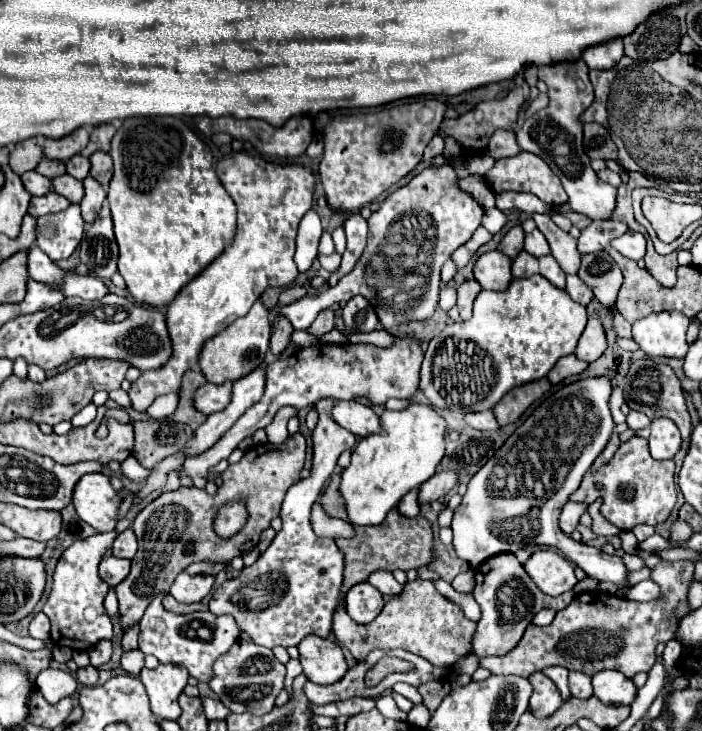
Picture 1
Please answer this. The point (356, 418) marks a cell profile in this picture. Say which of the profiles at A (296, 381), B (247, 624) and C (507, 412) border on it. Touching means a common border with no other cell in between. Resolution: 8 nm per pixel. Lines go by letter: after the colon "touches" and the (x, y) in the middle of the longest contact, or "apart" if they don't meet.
A: touches (346, 399)
B: touches (339, 423)
C: apart

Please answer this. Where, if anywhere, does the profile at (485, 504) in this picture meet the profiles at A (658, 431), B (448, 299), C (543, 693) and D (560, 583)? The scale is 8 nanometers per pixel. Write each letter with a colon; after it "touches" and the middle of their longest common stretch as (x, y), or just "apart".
A: apart
B: apart
C: apart
D: touches (557, 551)

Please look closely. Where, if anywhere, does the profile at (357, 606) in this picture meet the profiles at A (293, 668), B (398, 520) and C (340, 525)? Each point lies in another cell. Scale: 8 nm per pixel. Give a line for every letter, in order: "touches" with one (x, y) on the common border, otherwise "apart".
A: apart
B: touches (353, 585)
C: apart

